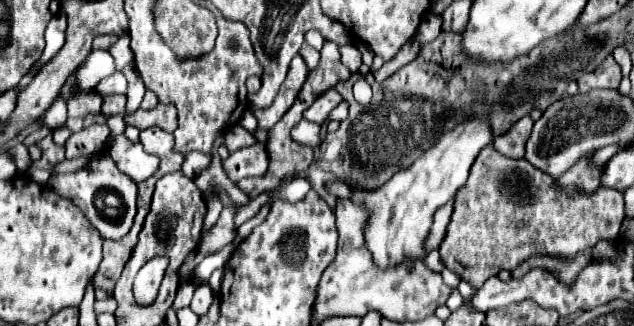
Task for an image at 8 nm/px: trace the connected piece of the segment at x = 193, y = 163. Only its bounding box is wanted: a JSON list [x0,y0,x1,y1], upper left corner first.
[180,152,212,178]

